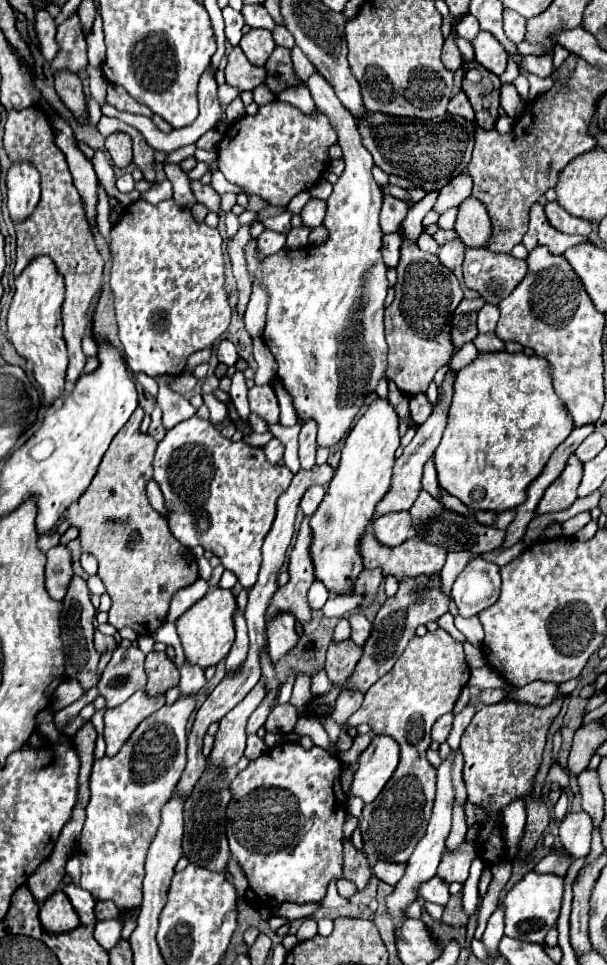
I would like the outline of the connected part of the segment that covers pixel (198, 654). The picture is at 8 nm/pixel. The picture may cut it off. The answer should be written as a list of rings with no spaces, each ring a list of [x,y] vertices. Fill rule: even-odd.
[[[212,588],[200,602],[196,602],[186,614],[182,614],[176,622],[178,636],[184,646],[184,654],[188,662],[194,662],[202,668],[218,664],[230,652],[236,632],[234,632],[234,614],[236,614],[236,598],[230,590]]]

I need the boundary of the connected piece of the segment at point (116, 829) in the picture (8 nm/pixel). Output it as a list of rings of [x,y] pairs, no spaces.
[[[180,694],[180,698],[178,698],[174,704],[162,706],[158,712],[154,712],[152,716],[148,716],[148,718],[132,732],[132,736],[128,738],[128,742],[120,748],[120,752],[118,752],[114,758],[104,756],[104,758],[96,760],[94,766],[92,766],[92,774],[90,774],[90,802],[88,802],[88,806],[86,806],[86,822],[84,822],[84,828],[82,828],[82,836],[80,836],[80,840],[78,840],[78,848],[80,848],[78,852],[80,852],[80,862],[82,862],[80,886],[82,886],[84,890],[88,890],[96,900],[112,900],[112,902],[118,906],[120,912],[128,912],[128,910],[132,910],[132,908],[136,908],[136,906],[142,904],[142,880],[144,880],[144,860],[146,860],[146,852],[148,852],[148,846],[150,846],[150,842],[152,842],[152,838],[154,838],[154,830],[158,828],[158,818],[160,818],[162,802],[166,802],[166,798],[170,798],[170,794],[172,794],[172,790],[176,788],[176,784],[178,784],[178,780],[180,780],[180,774],[182,774],[182,770],[184,770],[184,766],[186,766],[186,722],[188,722],[188,718],[190,718],[194,706],[196,706],[194,694],[188,694],[188,696],[186,696],[186,694]]]

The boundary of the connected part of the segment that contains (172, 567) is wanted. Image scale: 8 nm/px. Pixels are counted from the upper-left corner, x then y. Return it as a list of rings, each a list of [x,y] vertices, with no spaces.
[[[138,406],[114,436],[92,484],[66,510],[64,518],[80,528],[82,552],[98,558],[98,578],[112,598],[108,622],[118,630],[128,626],[136,634],[152,636],[164,624],[172,596],[198,580],[198,566],[192,552],[172,536],[164,516],[148,502],[146,484],[152,480],[152,458],[158,442],[140,434],[142,418],[144,410]]]

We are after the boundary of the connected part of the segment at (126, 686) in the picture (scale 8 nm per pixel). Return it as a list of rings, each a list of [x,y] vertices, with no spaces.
[[[118,646],[112,654],[112,660],[104,668],[96,688],[100,696],[106,698],[106,706],[114,708],[126,702],[136,690],[146,686],[144,672],[144,654],[138,646]]]

